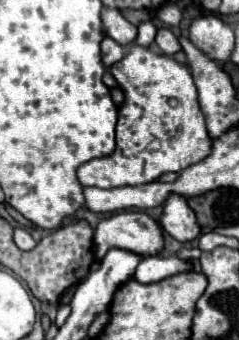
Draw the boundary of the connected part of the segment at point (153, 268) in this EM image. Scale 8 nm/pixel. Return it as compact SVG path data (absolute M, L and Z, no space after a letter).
M145 256L135 270L135 280L141 282L141 284L151 284L151 282L159 282L163 278L181 274L189 268L191 268L191 264L177 258L177 256L169 256L169 258Z

